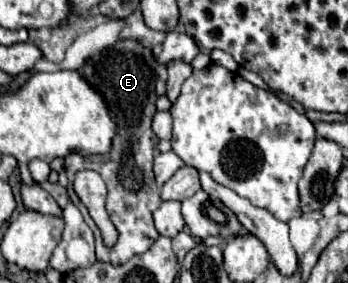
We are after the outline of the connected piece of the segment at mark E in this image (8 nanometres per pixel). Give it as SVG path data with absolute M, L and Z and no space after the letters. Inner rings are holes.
M118 39L112 47L90 57L86 61L86 65L80 69L82 77L90 83L90 87L104 97L108 111L110 111L114 123L118 125L118 131L114 135L110 153L106 153L102 157L96 157L96 155L84 157L84 155L72 153L66 157L66 173L70 179L68 195L70 195L72 203L80 209L88 227L94 231L96 259L112 263L112 265L122 265L128 259L132 259L134 255L148 251L152 247L152 243L156 241L156 237L160 235L152 221L152 213L156 211L156 205L160 205L160 193L158 193L154 173L152 173L152 151L158 141L152 131L152 119L156 115L156 99L158 99L156 65L158 65L158 61L154 59L152 49L148 45L144 45L136 39ZM80 169L94 169L106 181L106 187L108 187L106 211L108 211L112 223L116 225L116 229L120 231L120 239L118 239L116 247L112 247L112 249L108 249L102 243L96 223L88 215L86 205L78 199L78 195L72 189L72 179L74 179L76 171L80 171ZM124 177L128 177L128 189L124 185Z

